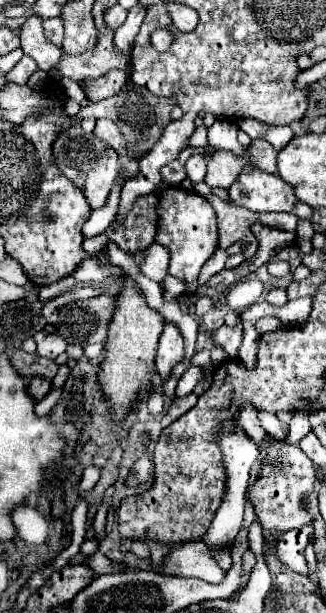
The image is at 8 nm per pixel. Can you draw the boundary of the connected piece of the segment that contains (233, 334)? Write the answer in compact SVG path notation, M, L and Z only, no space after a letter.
M241 323L235 329L223 325L219 331L211 333L211 339L213 339L213 345L221 347L229 355L229 359L235 359L237 349L241 345Z

